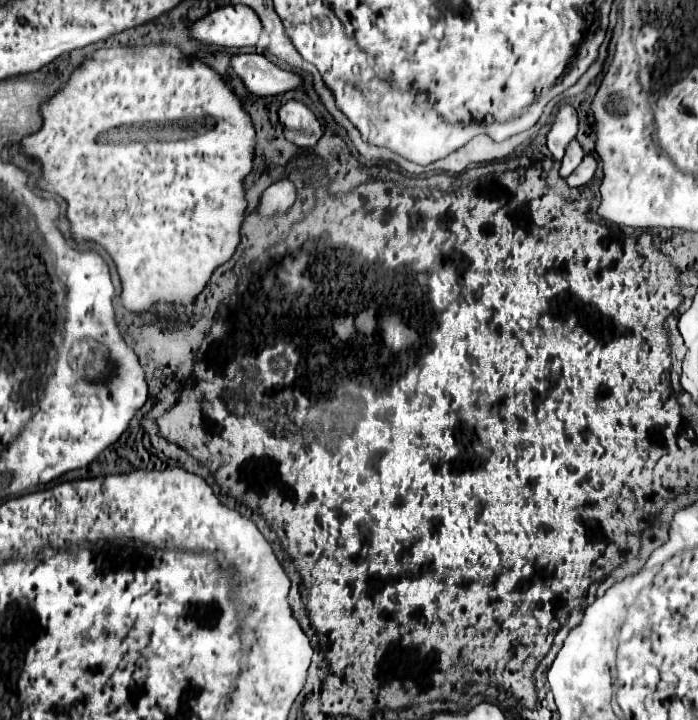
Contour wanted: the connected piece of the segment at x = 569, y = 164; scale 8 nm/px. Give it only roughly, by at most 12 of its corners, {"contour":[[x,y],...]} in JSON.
{"contour":[[577,140],[569,142],[559,176],[567,176],[581,164],[585,152]]}

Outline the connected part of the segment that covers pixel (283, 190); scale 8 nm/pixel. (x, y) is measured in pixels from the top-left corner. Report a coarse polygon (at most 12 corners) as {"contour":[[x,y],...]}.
{"contour":[[279,180],[261,198],[261,216],[283,214],[295,184]]}

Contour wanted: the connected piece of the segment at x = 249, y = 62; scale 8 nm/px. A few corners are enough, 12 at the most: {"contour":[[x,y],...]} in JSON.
{"contour":[[239,54],[231,68],[255,96],[303,84],[261,54]]}

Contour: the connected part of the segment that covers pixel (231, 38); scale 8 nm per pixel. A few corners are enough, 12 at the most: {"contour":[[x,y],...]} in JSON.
{"contour":[[227,4],[191,30],[223,48],[255,46],[263,28],[245,4]]}

